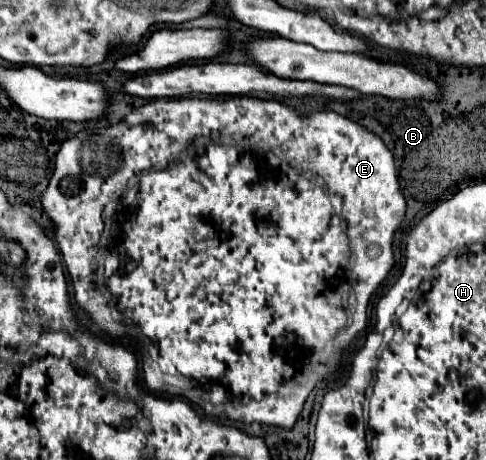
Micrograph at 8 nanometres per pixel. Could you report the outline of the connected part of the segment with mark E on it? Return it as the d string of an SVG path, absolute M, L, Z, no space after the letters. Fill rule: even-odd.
M258 97L156 99L120 119L120 127L118 123L114 123L104 129L82 129L74 137L66 139L56 153L56 167L40 201L44 213L54 223L54 237L64 257L70 279L76 287L76 299L82 299L84 293L104 295L106 289L110 289L106 297L110 303L116 303L116 309L122 317L130 317L128 329L138 327L150 357L160 365L166 375L174 375L186 383L188 389L184 389L184 395L190 395L190 401L200 405L206 415L212 415L216 419L234 419L246 425L260 423L282 429L294 427L310 391L320 381L324 381L327 375L339 370L339 365L334 363L341 359L338 354L342 354L347 349L344 346L349 346L358 333L366 328L370 298L394 267L394 233L398 231L406 215L406 199L400 189L394 155L378 135L330 109L302 115L294 107L284 105L276 99L266 101ZM262 141L270 145L280 145L284 153L292 157L296 167L314 173L320 181L324 181L330 193L316 181L308 179L302 171L294 169L288 161L274 155L274 151L262 151ZM134 175L138 177L138 181L128 183L128 179ZM116 199L122 201L122 205L118 205ZM118 289L126 293L126 297L118 297L118 301L114 301L114 291Z

